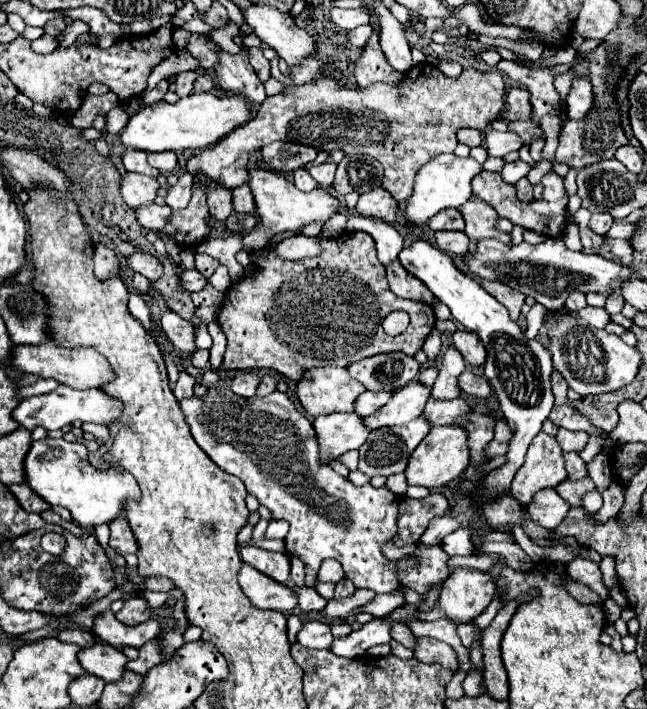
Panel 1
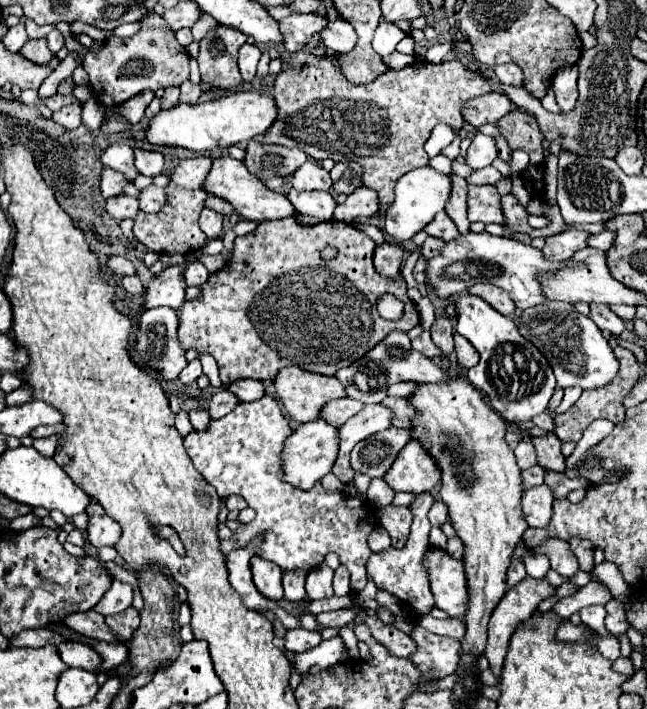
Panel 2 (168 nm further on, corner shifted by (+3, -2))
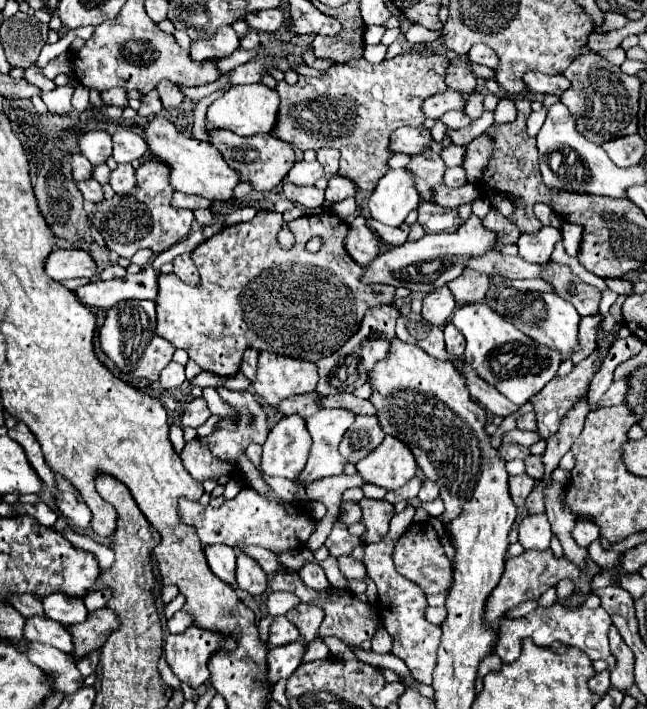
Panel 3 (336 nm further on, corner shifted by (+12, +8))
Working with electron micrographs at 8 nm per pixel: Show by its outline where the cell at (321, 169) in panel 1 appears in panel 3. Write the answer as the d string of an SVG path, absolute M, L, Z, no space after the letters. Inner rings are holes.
M302 159L292 165L292 169L286 175L286 181L294 183L294 185L314 185L320 177L324 177L322 165L318 161L308 163Z

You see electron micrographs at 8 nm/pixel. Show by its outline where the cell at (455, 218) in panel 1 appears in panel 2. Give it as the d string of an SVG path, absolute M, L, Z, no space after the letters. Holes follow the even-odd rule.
M441 211L441 213L435 215L433 223L429 223L429 225L425 227L425 233L431 235L431 237L437 237L437 239L443 239L445 243L451 241L451 239L455 239L455 237L459 235L455 223L445 215L445 211Z

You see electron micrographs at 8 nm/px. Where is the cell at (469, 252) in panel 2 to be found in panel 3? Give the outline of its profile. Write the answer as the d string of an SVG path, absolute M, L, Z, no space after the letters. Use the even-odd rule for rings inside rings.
M472 215L466 223L460 225L456 233L446 235L424 235L420 241L404 243L390 251L384 251L376 257L376 261L366 265L364 281L366 283L388 283L394 287L408 287L412 293L430 293L436 287L448 285L448 281L456 279L458 273L466 269L466 261L470 257L478 257L480 253L488 253L496 249L496 233L486 229L482 221Z

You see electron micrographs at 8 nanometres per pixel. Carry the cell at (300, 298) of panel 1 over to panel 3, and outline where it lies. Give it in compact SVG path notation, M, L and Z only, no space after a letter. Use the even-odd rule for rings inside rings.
M260 209L252 221L224 227L220 233L206 239L192 251L192 259L200 271L198 285L188 285L174 273L160 275L160 289L156 299L156 333L170 341L176 349L184 349L204 371L230 377L240 371L244 351L250 347L316 363L322 357L336 353L336 349L340 349L356 333L368 309L376 305L392 305L396 295L392 285L384 285L384 289L380 289L360 281L360 277L364 277L364 267L352 261L344 249L348 225L338 215L324 211L320 215L308 215L290 221L288 227L294 235L292 249L282 249L278 245L276 237L284 225L286 223L280 213ZM316 235L324 239L324 247L318 253L308 253L304 245Z

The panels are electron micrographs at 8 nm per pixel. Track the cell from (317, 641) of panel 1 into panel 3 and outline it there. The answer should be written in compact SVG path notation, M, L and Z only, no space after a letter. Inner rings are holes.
M274 617L274 623L270 627L270 637L268 637L268 643L270 645L288 645L288 643L294 643L302 639L300 637L300 631L286 619L286 617Z

